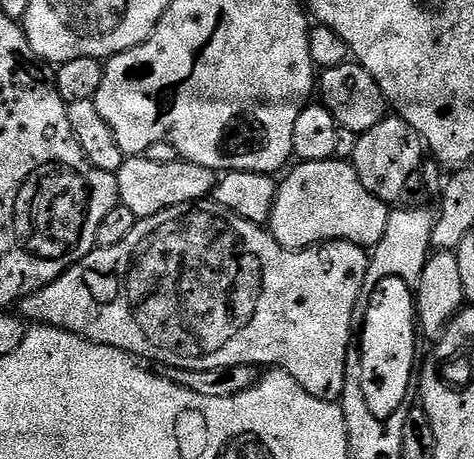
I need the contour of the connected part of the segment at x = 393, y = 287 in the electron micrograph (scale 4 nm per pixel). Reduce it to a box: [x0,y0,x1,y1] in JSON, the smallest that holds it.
[352,279,419,413]

